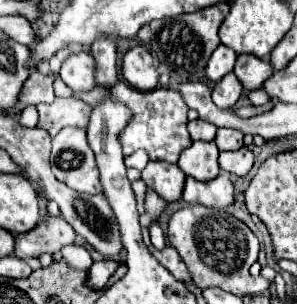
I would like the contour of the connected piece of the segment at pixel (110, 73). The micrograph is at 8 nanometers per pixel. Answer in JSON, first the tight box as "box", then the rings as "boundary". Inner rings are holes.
{"box":[90,39,118,89],"boundary":[[[98,39],[92,43],[90,53],[96,63],[96,85],[112,89],[118,81],[116,71],[116,41],[118,39]]]}

